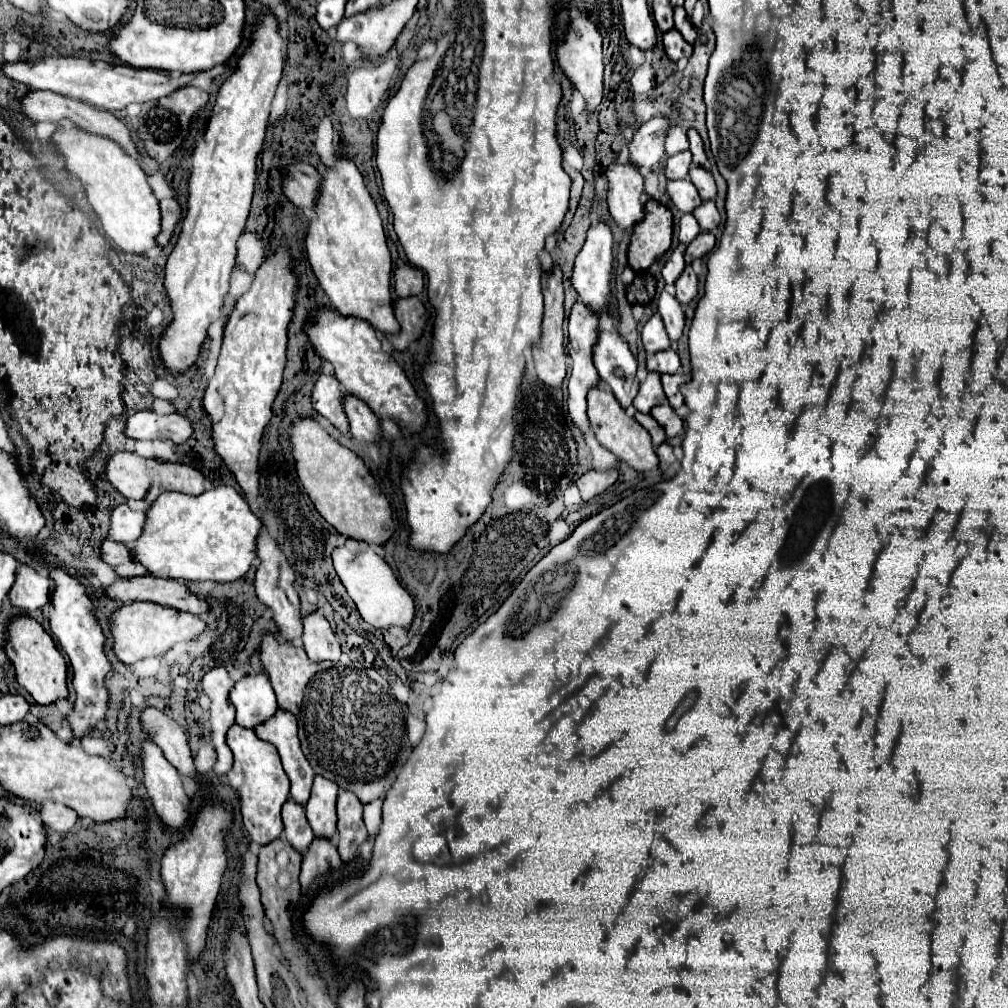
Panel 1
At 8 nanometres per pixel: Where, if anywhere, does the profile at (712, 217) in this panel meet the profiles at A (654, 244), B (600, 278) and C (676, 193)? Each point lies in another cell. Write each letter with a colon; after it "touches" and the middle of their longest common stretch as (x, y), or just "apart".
A: apart
B: apart
C: touches (696, 206)

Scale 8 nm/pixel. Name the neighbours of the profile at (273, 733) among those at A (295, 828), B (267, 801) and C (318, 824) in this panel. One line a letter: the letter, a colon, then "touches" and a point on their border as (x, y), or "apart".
A: touches (296, 801)
B: touches (278, 757)
C: touches (310, 789)

